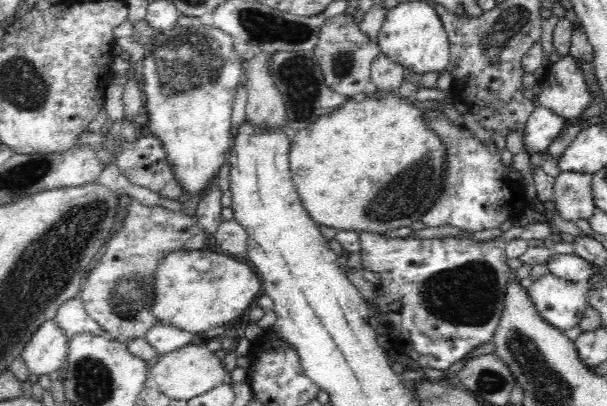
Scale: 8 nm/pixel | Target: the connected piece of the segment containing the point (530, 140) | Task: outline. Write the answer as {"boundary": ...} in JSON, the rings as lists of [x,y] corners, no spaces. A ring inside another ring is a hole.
{"boundary":[[[536,104],[523,134],[522,150],[527,151],[529,156],[544,154],[551,142],[567,127],[568,122],[557,113]]]}

